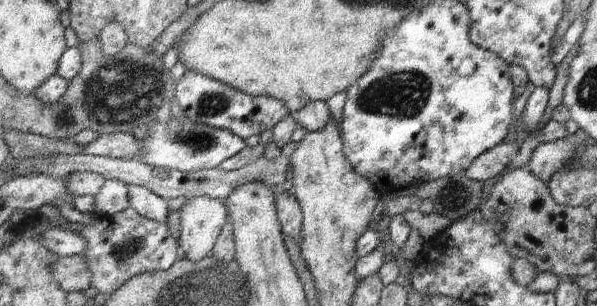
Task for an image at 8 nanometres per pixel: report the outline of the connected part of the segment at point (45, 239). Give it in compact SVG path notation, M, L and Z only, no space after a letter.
M58 227L43 232L41 242L59 257L84 256L87 251L87 241L79 233Z

